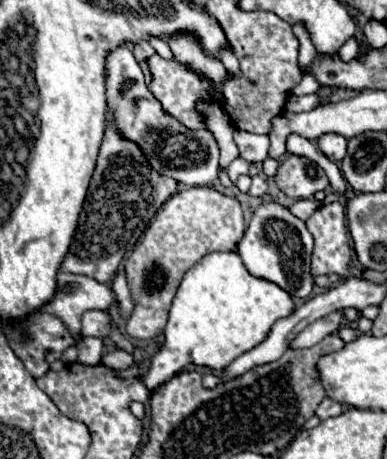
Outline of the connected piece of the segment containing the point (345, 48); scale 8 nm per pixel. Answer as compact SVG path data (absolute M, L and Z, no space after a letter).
M352 37L350 41L346 41L346 43L342 45L342 49L338 51L338 55L340 55L340 59L344 59L346 63L354 61L354 59L360 55L360 49L358 49L358 43L356 43L356 39Z

